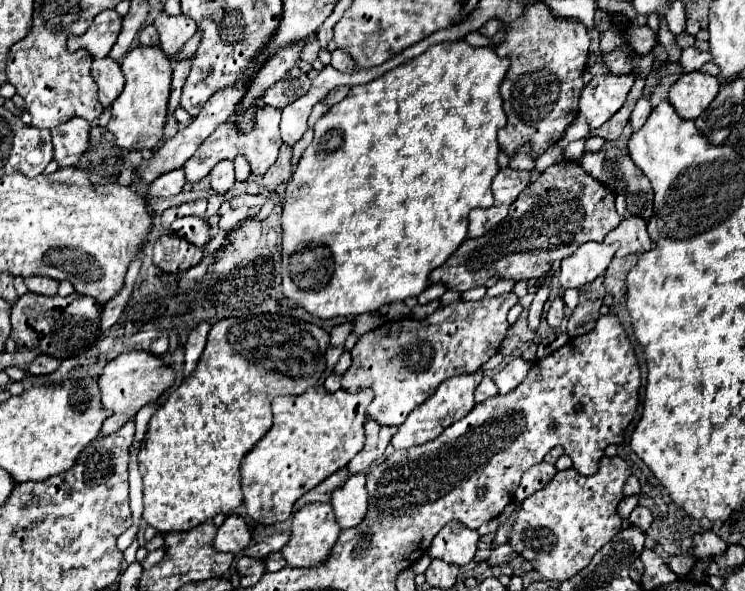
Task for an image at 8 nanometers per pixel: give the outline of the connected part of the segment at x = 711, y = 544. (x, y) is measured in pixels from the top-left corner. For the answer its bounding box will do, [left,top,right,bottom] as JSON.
[694,531,728,559]

